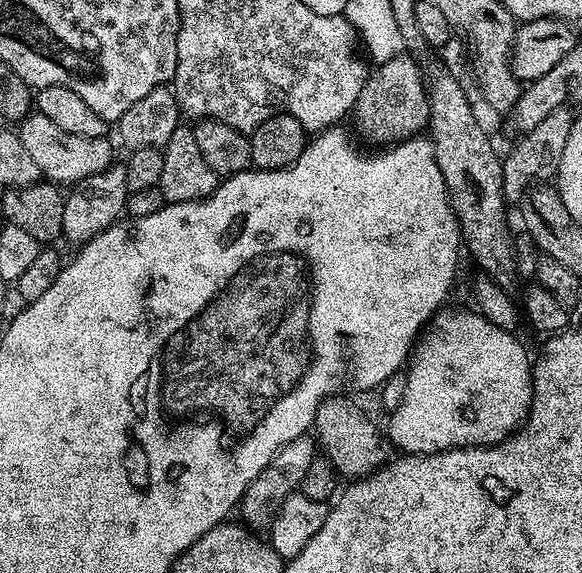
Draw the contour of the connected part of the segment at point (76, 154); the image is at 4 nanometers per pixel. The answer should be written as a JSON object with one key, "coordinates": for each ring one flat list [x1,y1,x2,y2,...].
{"coordinates":[[31,113,21,120,17,128,20,141,24,141,24,150,32,156,32,161,40,165,43,176,55,185,73,185,92,177,101,171,107,171,115,162,114,147,109,138,76,137,73,133,64,133,57,125,52,125,48,117]]}

